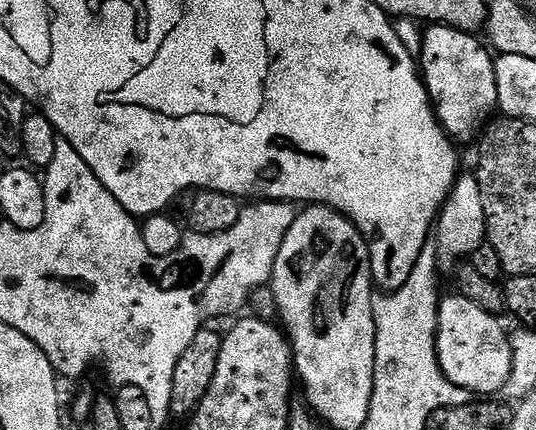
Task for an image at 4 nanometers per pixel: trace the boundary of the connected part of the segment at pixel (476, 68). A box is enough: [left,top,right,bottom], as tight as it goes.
[418,25,498,141]

